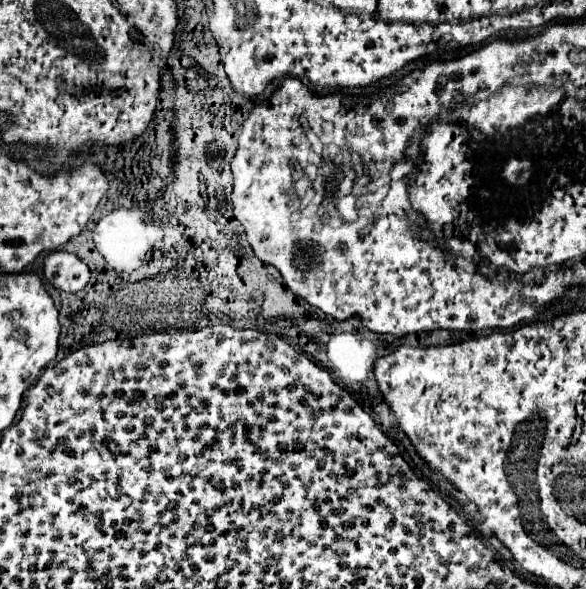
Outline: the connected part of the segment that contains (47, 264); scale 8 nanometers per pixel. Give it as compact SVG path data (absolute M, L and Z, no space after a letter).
M52 251L44 259L44 275L54 287L74 293L84 289L90 279L90 269L74 253Z

